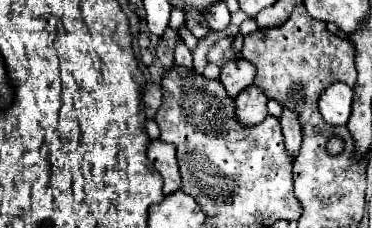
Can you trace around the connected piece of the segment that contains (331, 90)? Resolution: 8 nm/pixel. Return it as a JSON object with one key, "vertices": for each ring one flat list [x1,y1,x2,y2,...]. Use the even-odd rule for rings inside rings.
{"vertices":[[334,82,318,100,320,114,332,126,346,126,352,114,354,90,344,82]]}

